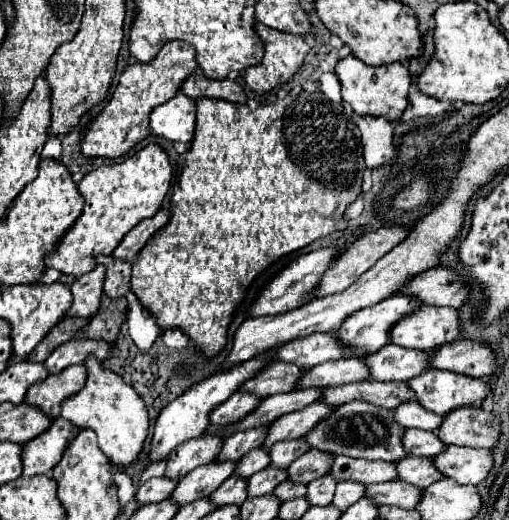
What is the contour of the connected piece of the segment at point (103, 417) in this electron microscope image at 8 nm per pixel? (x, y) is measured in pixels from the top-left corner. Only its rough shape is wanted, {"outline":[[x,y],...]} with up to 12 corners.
{"outline":[[93,355],[61,417],[91,427],[115,465],[141,453],[149,417],[123,377]]}

